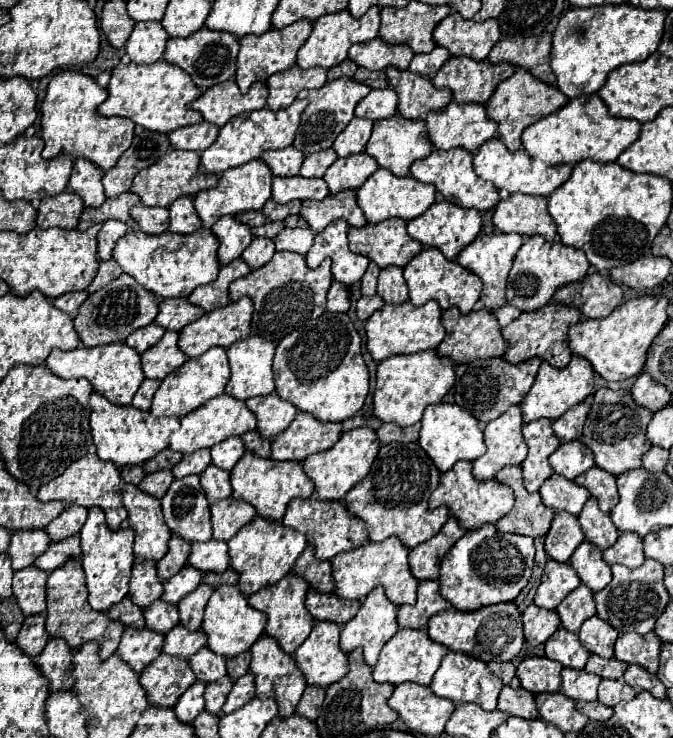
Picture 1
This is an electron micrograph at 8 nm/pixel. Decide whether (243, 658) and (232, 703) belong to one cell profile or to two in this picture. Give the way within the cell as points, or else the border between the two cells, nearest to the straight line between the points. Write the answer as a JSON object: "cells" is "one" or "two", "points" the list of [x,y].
{"cells":"two","points":[[234,682],[236,682],[240,677],[242,677],[242,675],[245,675],[247,672],[249,672]]}

